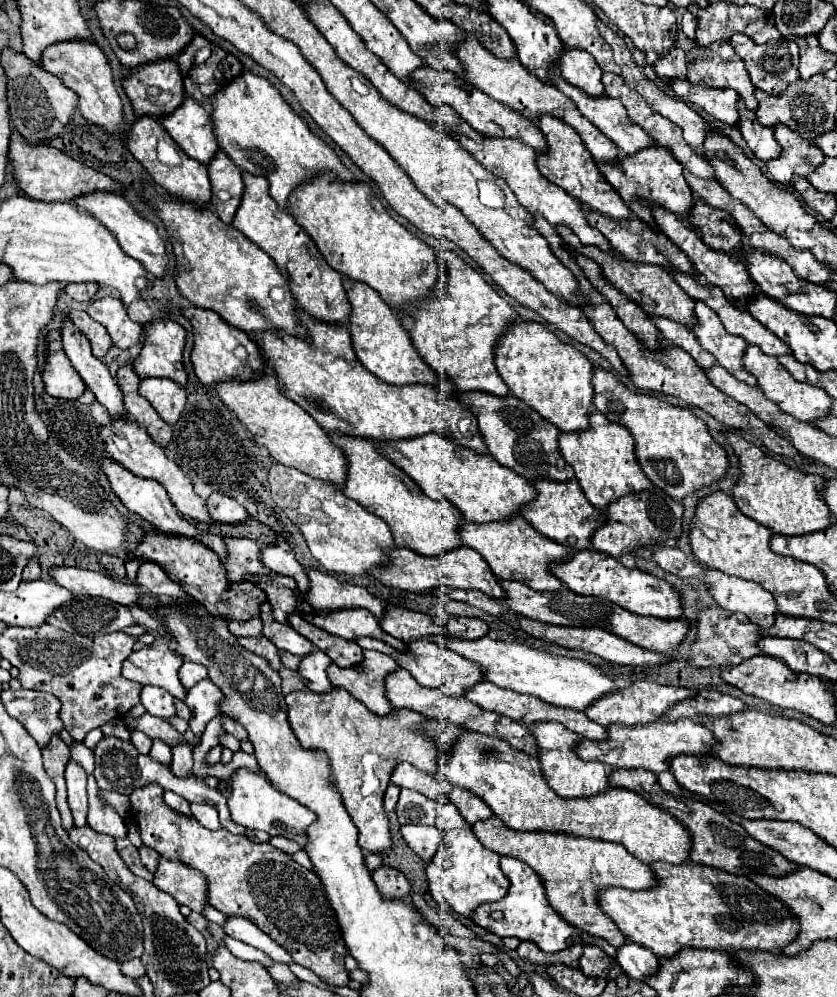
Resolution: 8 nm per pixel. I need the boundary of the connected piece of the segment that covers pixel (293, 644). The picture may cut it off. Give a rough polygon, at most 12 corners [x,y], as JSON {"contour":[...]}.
{"contour":[[268,602],[260,606],[262,632],[296,656],[314,650],[292,626],[274,620]]}

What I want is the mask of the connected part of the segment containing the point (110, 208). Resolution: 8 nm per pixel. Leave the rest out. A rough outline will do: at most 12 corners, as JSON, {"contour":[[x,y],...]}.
{"contour":[[114,192],[72,200],[152,276],[168,256],[154,224]]}

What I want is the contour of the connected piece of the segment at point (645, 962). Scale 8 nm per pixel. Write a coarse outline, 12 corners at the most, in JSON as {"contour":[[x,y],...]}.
{"contour":[[634,942],[616,948],[616,962],[630,978],[656,972],[658,958]]}

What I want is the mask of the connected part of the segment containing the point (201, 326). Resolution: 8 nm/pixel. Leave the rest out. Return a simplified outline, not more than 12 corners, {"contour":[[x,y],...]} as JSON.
{"contour":[[188,306],[192,360],[204,386],[252,380],[264,360],[246,332]]}

